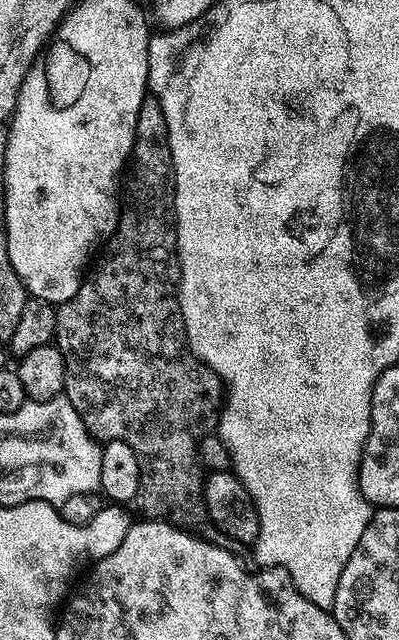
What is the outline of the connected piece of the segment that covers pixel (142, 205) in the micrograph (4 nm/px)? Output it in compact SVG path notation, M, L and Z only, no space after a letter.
M147 94L142 100L142 105L136 118L136 134L134 135L134 150L132 159L128 164L128 176L130 172L130 185L124 188L124 203L121 205L118 214L118 227L114 229L113 236L105 241L96 263L85 273L80 290L68 298L68 302L57 305L56 330L54 340L57 343L60 354L63 355L64 366L66 367L66 382L64 394L72 402L76 414L84 422L84 426L89 430L91 436L98 438L117 438L128 442L138 459L140 466L140 486L138 487L138 499L136 507L142 511L143 517L151 520L162 520L165 524L170 524L174 528L181 528L183 532L192 532L202 540L207 540L210 544L220 546L228 550L236 559L246 562L251 559L252 552L249 547L236 538L228 538L224 530L220 530L210 520L210 515L204 502L202 493L202 482L204 471L198 465L198 444L194 441L194 436L190 433L190 427L194 420L213 421L216 410L221 409L224 403L224 385L222 380L211 370L203 360L199 360L194 355L190 345L186 343L186 327L182 321L182 311L178 305L178 278L180 269L178 267L178 233L176 231L176 189L174 187L174 163L172 162L172 150L168 142L168 122L164 118L164 110L160 102L153 94Z

